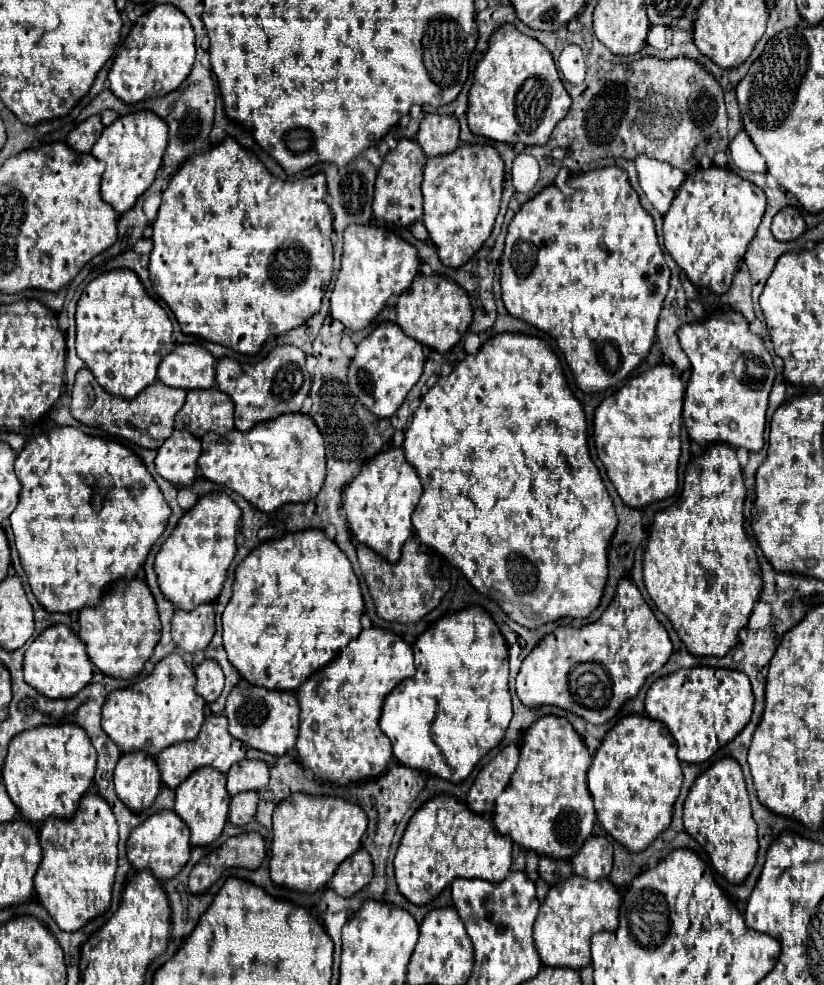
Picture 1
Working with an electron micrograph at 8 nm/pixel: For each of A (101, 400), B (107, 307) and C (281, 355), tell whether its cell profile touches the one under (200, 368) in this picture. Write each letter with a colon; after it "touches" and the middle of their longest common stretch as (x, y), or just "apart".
A: touches (171, 386)
B: touches (162, 360)
C: touches (215, 372)

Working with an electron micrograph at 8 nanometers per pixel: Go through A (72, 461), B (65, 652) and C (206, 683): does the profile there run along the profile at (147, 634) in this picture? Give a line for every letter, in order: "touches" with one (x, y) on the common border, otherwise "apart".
A: touches (106, 590)
B: touches (85, 649)
C: apart

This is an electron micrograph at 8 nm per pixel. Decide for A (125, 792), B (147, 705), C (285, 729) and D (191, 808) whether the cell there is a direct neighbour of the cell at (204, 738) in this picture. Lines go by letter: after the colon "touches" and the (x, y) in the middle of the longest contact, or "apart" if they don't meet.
A: touches (158, 771)
B: touches (183, 740)
C: touches (231, 734)
D: touches (199, 768)

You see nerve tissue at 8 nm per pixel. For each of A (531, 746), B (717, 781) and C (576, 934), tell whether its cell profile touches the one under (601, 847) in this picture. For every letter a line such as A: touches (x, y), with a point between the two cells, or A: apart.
A: touches (581, 848)
B: apart
C: touches (589, 878)

